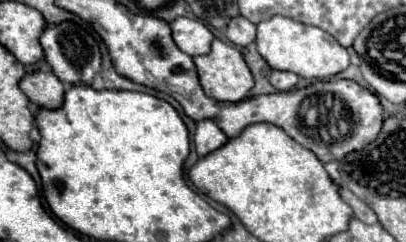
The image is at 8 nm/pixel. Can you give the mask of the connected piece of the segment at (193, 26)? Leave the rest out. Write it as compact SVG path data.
M176 18L170 24L170 28L172 28L174 42L188 56L200 56L200 54L210 52L210 44L214 40L214 34L200 20Z

